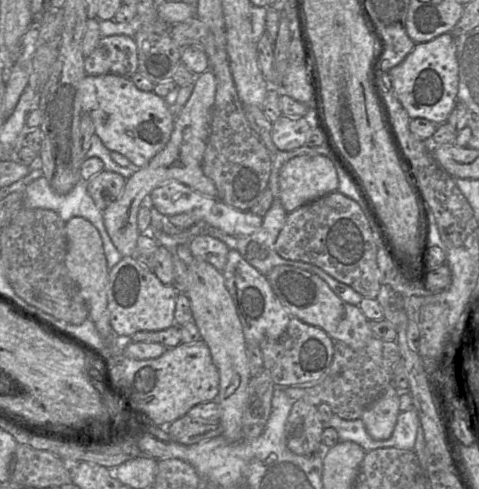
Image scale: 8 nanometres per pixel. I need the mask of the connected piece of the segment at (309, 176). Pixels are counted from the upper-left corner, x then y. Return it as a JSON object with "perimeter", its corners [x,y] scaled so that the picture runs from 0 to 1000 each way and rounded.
{"perimeter":[[[674,317],[618,319],[601,327],[582,356],[582,407],[597,436],[704,391],[701,333]]]}

